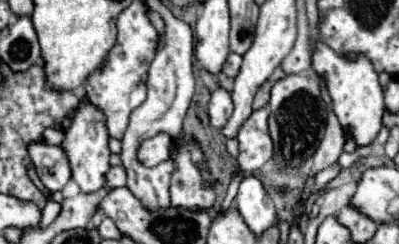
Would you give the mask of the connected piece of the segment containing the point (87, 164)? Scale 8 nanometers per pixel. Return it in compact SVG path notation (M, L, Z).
M81 98L83 104L77 110L77 116L71 120L71 126L65 130L65 138L61 142L61 148L65 150L71 166L71 178L79 184L81 192L91 194L97 192L99 188L105 186L105 174L111 168L109 158L109 136L107 136L107 126L105 126L105 116L97 108L93 108L85 98Z

